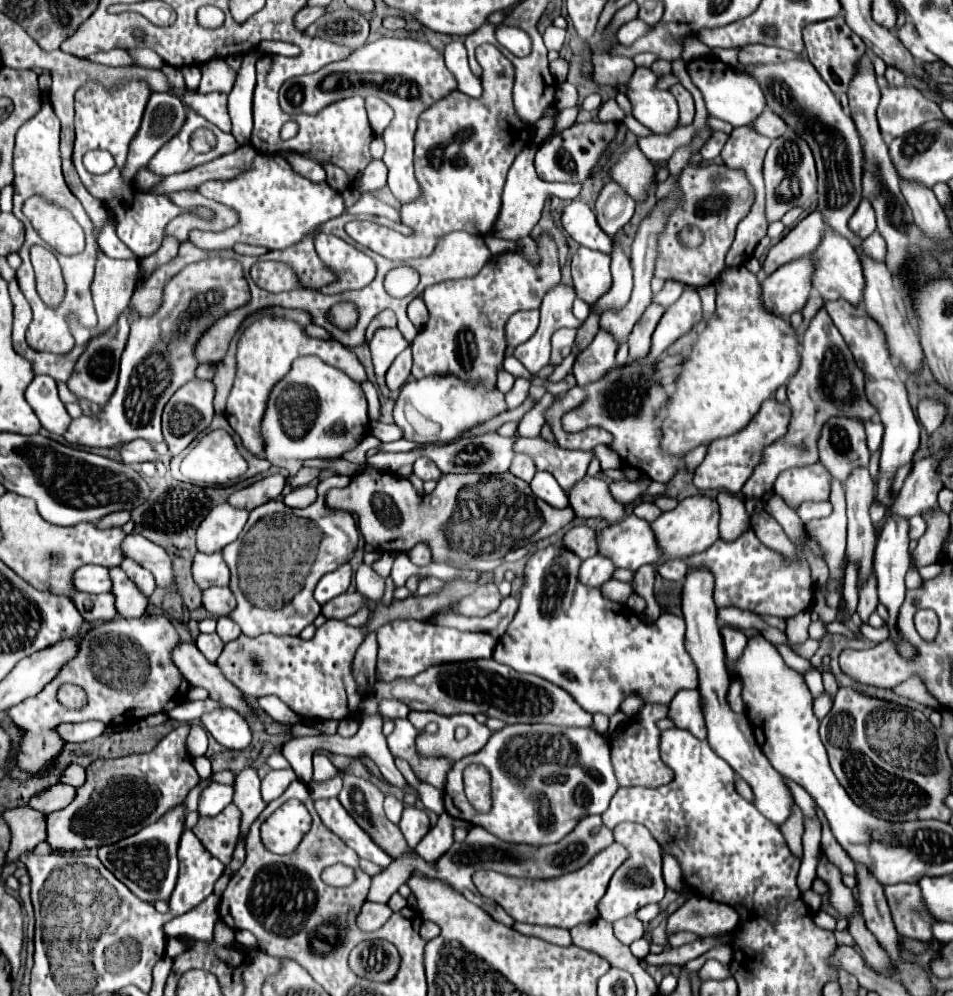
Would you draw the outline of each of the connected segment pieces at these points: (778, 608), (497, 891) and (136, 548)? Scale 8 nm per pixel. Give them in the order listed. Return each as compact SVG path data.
M753 529L745 531L733 543L717 541L707 551L687 557L685 563L711 569L715 575L715 603L719 609L725 605L737 605L739 609L753 609L753 613L789 619L809 609L813 601L813 581L805 561L805 549L797 549L797 561L791 561L783 553L765 547Z
M613 843L607 849L603 849L601 853L597 853L579 871L567 873L567 875L551 879L551 881L515 879L515 877L507 877L507 875L495 873L495 871L477 871L475 885L477 885L479 893L483 893L485 897L499 903L519 923L573 929L579 923L595 921L599 918L597 910L599 899L605 895L611 875L627 859L627 855L629 853L625 847L621 847L619 843Z
M129 533L121 543L121 553L123 557L137 561L143 569L149 569L159 587L175 591L173 575L171 575L171 559L165 553L165 549L161 549L159 545L151 543L149 539L137 533Z

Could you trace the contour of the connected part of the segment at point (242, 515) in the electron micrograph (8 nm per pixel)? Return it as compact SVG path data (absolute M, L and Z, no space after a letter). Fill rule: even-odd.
M229 503L213 507L197 529L197 549L201 553L221 551L225 545L233 543L239 537L243 525L247 523L247 517L249 513L245 509L231 507Z

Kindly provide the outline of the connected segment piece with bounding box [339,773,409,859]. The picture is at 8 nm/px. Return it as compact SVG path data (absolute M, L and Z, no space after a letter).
M341 773L341 779L343 779L343 791L339 793L339 801L341 805L349 811L349 815L357 821L357 825L369 833L369 837L381 847L385 849L385 853L389 853L393 859L399 859L405 855L405 849L409 849L403 833L399 831L399 827L395 823L391 823L385 813L383 813L383 799L385 795L381 793L379 787L371 785L369 781L363 781L363 779L357 779L357 777L351 777L351 775L343 775Z

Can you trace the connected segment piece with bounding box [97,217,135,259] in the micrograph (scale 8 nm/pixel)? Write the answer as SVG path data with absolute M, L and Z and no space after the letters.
M107 217L107 223L105 223L105 227L101 227L97 239L99 239L97 243L99 243L101 251L103 251L105 255L109 255L109 257L115 257L115 259L131 259L131 257L135 257L135 255L121 243L121 239L117 237L117 233L115 233L115 229L113 229L113 217Z

